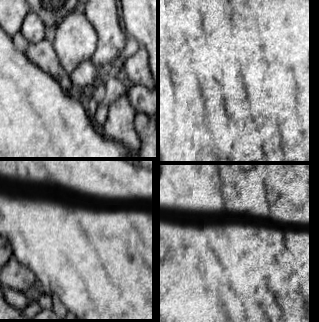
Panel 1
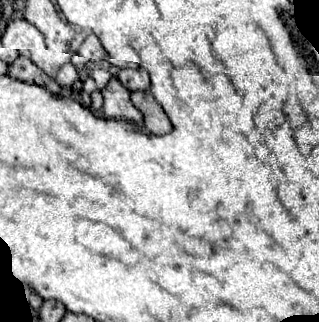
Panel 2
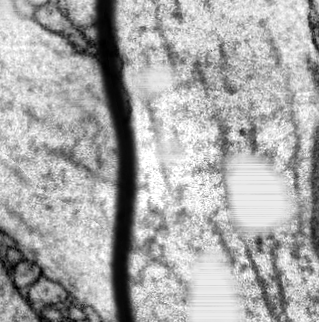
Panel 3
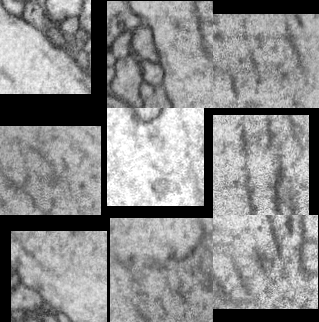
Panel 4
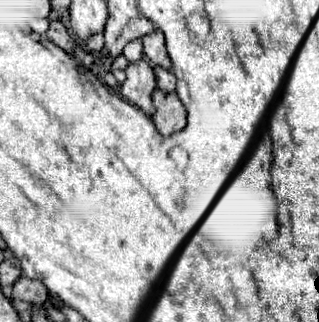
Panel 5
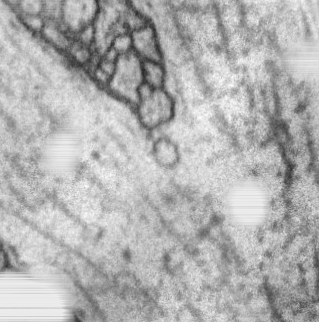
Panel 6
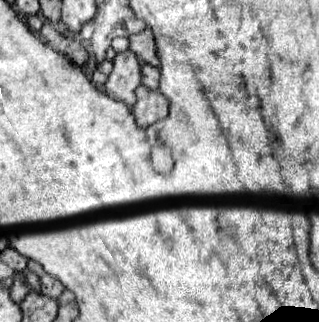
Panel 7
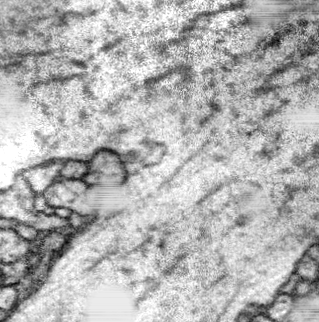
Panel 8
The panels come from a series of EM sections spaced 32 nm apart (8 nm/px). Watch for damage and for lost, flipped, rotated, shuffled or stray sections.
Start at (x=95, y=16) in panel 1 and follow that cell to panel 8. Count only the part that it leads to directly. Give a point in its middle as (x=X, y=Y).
(x=17, y=202)

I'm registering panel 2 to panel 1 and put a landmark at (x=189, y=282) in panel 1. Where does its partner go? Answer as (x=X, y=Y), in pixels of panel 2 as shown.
(x=243, y=266)

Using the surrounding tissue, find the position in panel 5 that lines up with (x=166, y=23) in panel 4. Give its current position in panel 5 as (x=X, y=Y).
(x=177, y=28)

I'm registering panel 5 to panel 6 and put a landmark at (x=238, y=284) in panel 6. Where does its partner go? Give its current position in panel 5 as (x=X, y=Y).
(x=226, y=278)

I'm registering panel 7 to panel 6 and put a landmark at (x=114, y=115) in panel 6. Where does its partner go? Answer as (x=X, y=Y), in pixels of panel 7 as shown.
(x=110, y=116)

